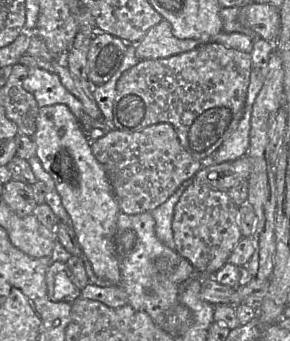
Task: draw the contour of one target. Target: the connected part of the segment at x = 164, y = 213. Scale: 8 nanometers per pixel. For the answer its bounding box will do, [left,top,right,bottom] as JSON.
[150,177,194,250]

